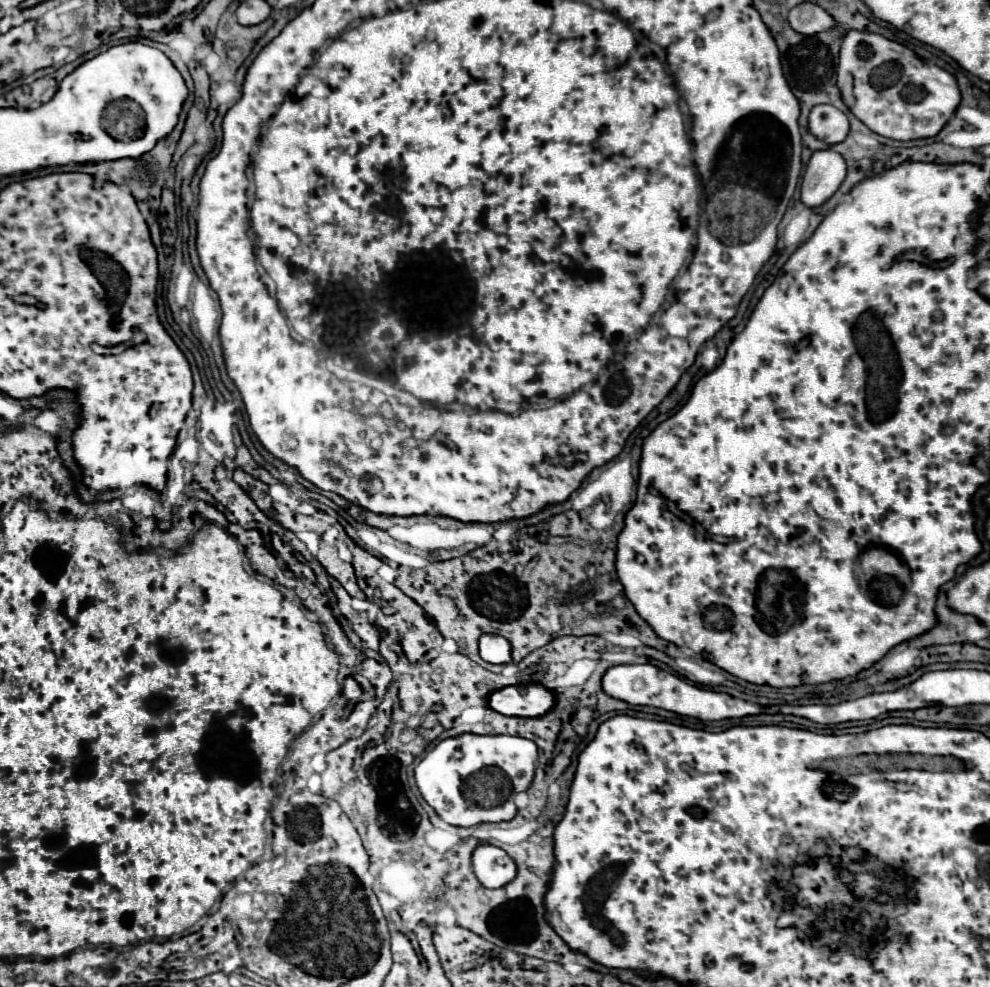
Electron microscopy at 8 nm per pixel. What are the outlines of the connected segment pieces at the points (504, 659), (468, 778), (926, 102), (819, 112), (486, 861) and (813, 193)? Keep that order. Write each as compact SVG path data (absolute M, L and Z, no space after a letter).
M482 635L480 637L480 657L488 663L512 663L510 641L502 635Z
M458 735L440 741L414 769L414 779L424 801L450 825L472 827L490 821L510 821L516 815L514 795L530 787L538 761L538 747L534 741L512 735Z
M848 31L840 49L838 89L842 101L866 127L896 141L938 135L960 105L960 89L950 73L924 63L908 47L876 33Z
M816 105L808 117L808 131L828 145L842 143L848 135L848 117L834 105Z
M478 845L472 853L472 869L488 889L498 889L516 877L516 863L506 861L506 851L494 845Z
M832 149L816 151L802 177L800 201L806 207L820 207L826 203L842 185L846 177L846 161Z

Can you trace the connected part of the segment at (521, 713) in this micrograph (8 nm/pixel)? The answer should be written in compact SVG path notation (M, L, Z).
M522 683L498 689L490 695L490 707L512 717L540 717L554 709L556 695L540 683Z

